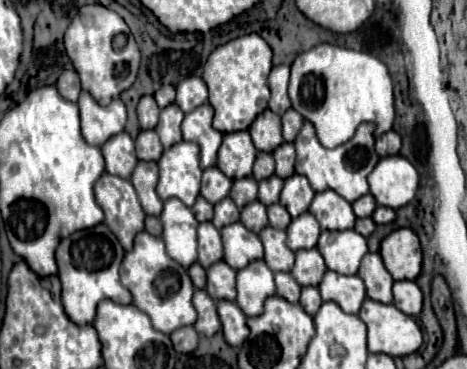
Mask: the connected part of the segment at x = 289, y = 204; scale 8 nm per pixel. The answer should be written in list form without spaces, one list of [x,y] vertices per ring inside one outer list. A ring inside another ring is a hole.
[[[294,173],[292,177],[284,179],[280,203],[288,209],[288,213],[292,217],[298,217],[300,213],[308,211],[312,199],[314,199],[314,191],[312,191],[312,187],[304,175]]]

